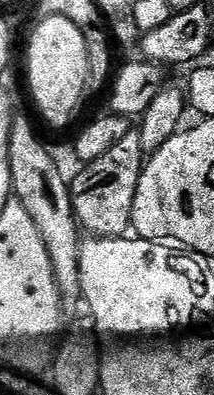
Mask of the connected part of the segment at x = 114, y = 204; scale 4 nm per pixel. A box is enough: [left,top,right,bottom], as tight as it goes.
[69,131,144,237]

